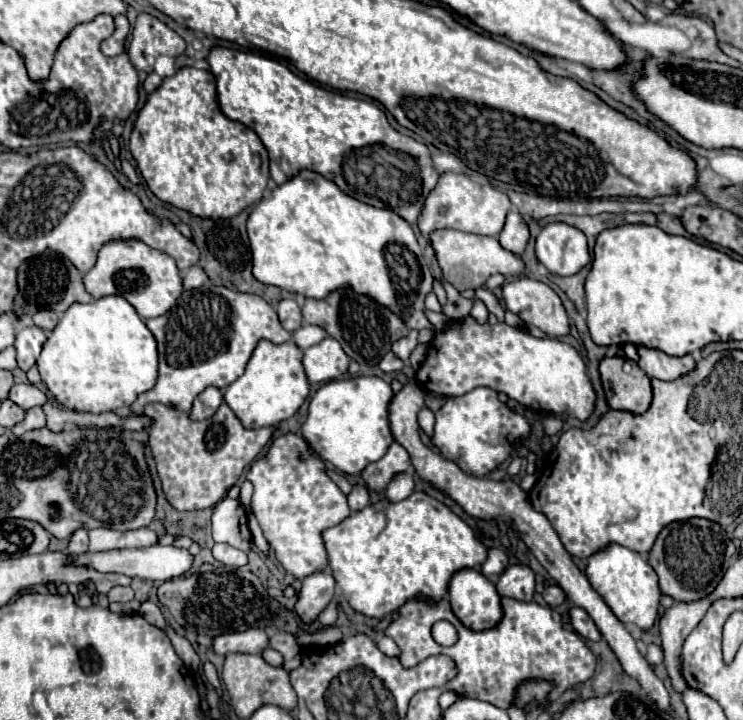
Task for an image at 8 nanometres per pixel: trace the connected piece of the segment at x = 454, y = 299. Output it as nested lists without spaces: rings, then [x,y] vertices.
[[[444,282],[444,290],[448,294],[448,302],[443,307],[443,313],[450,318],[450,320],[460,320],[460,318],[466,318],[470,308],[472,308],[472,300],[466,300],[454,286],[446,284]]]

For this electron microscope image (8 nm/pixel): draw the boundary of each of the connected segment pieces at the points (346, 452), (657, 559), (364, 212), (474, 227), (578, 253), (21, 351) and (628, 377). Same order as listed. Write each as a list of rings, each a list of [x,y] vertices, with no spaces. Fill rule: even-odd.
[[[378,376],[332,380],[314,394],[302,436],[322,460],[344,474],[358,476],[370,462],[380,460],[394,442],[388,420],[392,398],[390,384]]]
[[[690,518],[684,522],[668,524],[654,548],[650,550],[650,566],[660,578],[662,594],[674,598],[676,602],[696,602],[710,596],[722,580],[726,538],[724,528],[712,520]]]
[[[302,170],[298,176],[278,186],[272,192],[272,198],[262,200],[252,210],[248,218],[248,236],[254,266],[252,272],[258,280],[262,280],[262,284],[272,284],[314,300],[324,300],[338,288],[352,288],[354,292],[364,294],[394,312],[404,324],[410,326],[410,330],[416,326],[410,320],[416,288],[422,284],[422,280],[434,280],[430,264],[424,258],[424,250],[418,244],[412,226],[404,218],[388,208],[374,208],[346,196],[336,184],[330,184],[330,180],[310,170]]]
[[[446,172],[438,178],[436,188],[430,192],[430,196],[424,202],[424,208],[418,216],[418,230],[426,242],[430,242],[430,234],[434,230],[442,230],[442,228],[454,228],[454,230],[462,230],[462,232],[496,238],[500,234],[500,230],[504,228],[510,206],[512,206],[510,198],[504,192],[496,190],[494,186],[490,186],[490,184],[482,186],[462,174]]]
[[[552,222],[536,238],[536,258],[558,276],[578,274],[590,262],[586,236],[578,228]]]
[[[38,326],[22,328],[16,334],[16,342],[14,342],[16,352],[18,352],[18,356],[16,356],[18,368],[22,368],[24,372],[30,370],[36,364],[44,342],[46,342],[46,332],[42,328],[38,328]]]
[[[606,356],[600,362],[600,374],[612,410],[628,410],[634,414],[648,410],[652,402],[650,378],[636,362],[624,356]],[[624,364],[630,364],[630,370],[624,370]]]

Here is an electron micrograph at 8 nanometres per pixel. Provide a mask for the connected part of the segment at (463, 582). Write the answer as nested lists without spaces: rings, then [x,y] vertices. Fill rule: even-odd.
[[[474,568],[460,570],[452,576],[448,596],[454,614],[470,630],[490,630],[504,616],[496,586]]]

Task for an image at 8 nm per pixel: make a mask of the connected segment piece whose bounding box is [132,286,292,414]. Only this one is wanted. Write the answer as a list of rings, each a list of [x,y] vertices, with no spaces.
[[[202,286],[196,290],[184,290],[178,302],[162,316],[146,320],[148,330],[158,342],[160,374],[156,386],[132,404],[136,414],[142,414],[148,402],[162,402],[180,412],[188,412],[192,400],[208,386],[224,390],[246,368],[256,344],[270,340],[284,344],[292,338],[278,320],[276,310],[260,296],[242,294],[224,286]]]

